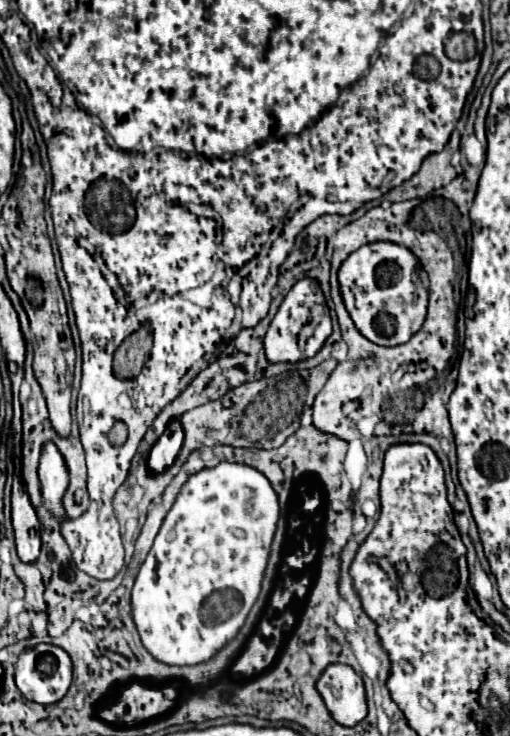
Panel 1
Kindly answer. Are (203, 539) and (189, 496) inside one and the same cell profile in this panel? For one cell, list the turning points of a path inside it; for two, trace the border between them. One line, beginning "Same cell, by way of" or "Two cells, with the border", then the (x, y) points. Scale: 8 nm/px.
Same cell, by way of (192, 519)

